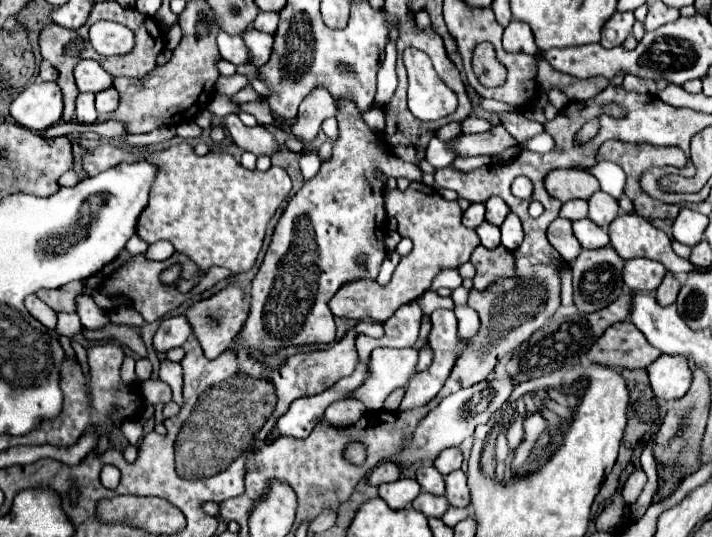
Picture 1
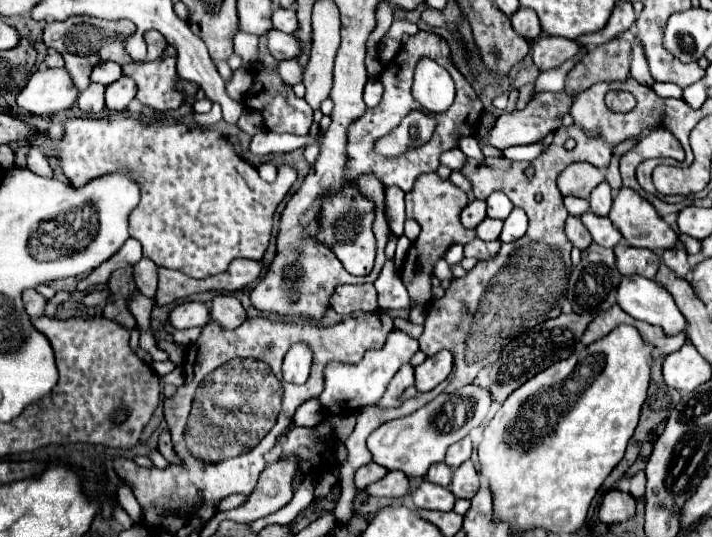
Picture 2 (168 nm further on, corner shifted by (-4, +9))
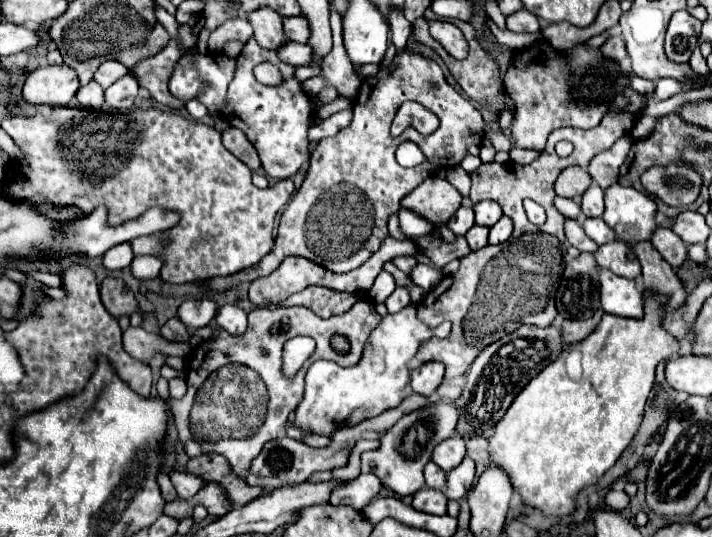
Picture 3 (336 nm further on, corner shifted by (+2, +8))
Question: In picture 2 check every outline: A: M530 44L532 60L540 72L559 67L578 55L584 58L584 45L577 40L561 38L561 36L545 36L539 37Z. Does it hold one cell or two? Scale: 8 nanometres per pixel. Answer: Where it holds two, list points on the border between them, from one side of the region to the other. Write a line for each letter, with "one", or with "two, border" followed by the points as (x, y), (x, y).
A: one

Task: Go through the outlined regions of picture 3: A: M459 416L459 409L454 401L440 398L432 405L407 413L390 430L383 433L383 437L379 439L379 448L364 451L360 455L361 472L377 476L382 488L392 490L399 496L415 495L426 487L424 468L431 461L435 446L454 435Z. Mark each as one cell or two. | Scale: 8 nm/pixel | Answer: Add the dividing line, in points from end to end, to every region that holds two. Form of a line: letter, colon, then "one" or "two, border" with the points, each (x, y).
A: one

